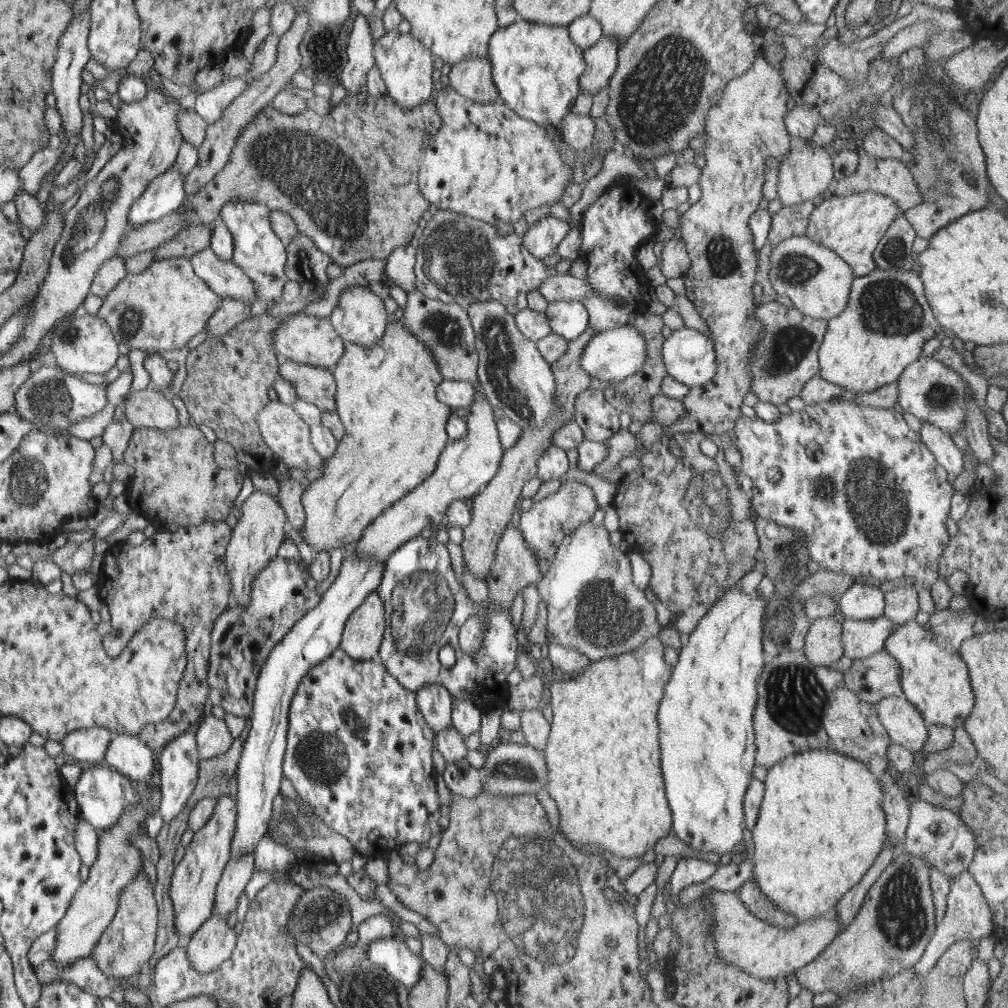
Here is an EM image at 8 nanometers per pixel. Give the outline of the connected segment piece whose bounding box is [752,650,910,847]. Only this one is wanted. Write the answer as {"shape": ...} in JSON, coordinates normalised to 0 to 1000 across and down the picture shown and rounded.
{"shape":[[[795,645],[781,646],[768,652],[761,652],[750,675],[750,688],[751,696],[746,708],[746,723],[748,724],[750,740],[748,758],[762,763],[782,748],[801,743],[824,743],[855,756],[864,765],[875,784],[879,833],[890,840],[893,839],[898,832],[903,795],[898,792],[896,785],[889,778],[889,773],[882,764],[879,744],[884,734],[872,716],[869,699],[854,696],[838,681],[835,669],[829,663],[811,661],[803,657]]]}

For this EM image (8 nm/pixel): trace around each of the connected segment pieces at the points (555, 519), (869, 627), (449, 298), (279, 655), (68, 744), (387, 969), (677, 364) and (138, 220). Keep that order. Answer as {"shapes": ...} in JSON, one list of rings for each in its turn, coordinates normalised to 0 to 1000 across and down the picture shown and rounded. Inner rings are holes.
{"shapes":[[[[558,475],[553,489],[531,498],[523,507],[515,507],[514,526],[531,556],[549,557],[552,544],[573,520],[584,517],[588,508],[593,504],[589,490],[580,480],[563,478]]],[[[877,609],[862,615],[834,613],[833,638],[835,649],[843,654],[855,654],[877,643],[878,634],[890,623]]],[[[434,208],[430,216],[423,220],[416,245],[413,247],[411,289],[415,288],[424,296],[443,302],[455,302],[460,307],[471,300],[491,298],[509,313],[522,304],[522,292],[525,289],[533,287],[542,276],[552,272],[551,265],[542,264],[537,257],[523,250],[517,239],[518,236],[511,231],[497,234],[492,231],[491,226],[475,218],[465,217],[464,214],[453,210]]],[[[352,548],[341,551],[336,568],[326,583],[318,589],[314,601],[304,607],[289,622],[284,631],[268,646],[254,678],[249,719],[234,760],[235,818],[231,835],[228,837],[228,851],[238,851],[252,843],[259,833],[267,810],[271,792],[277,788],[280,772],[280,750],[284,744],[284,725],[287,723],[287,701],[297,674],[309,662],[323,654],[335,642],[340,622],[349,606],[359,599],[360,594],[373,585],[380,570],[380,562],[368,554],[354,554]]],[[[88,721],[70,726],[60,734],[62,746],[67,755],[77,754],[97,758],[100,757],[104,743],[110,734],[110,728],[105,722]]],[[[378,931],[360,939],[364,952],[391,972],[407,981],[418,970],[420,952],[406,942],[401,935],[392,931]]],[[[676,324],[659,335],[657,360],[662,372],[685,385],[703,379],[710,368],[706,337],[695,329]]],[[[172,164],[155,175],[129,205],[128,222],[134,225],[160,218],[161,214],[182,202],[185,196],[181,184],[183,177],[179,171],[175,171]]]]}

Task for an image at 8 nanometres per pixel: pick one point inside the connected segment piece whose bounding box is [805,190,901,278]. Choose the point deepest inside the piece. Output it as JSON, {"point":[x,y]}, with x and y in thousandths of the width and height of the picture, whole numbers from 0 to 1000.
{"point":[844,223]}

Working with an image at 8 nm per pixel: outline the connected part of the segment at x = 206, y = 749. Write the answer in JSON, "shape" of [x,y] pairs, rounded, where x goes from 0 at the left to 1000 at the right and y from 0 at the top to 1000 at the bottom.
{"shape":[[[206,708],[191,725],[196,739],[196,750],[199,753],[210,753],[219,749],[231,737],[231,731],[222,714],[215,713],[209,708]]]}

